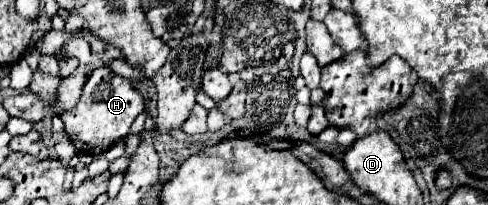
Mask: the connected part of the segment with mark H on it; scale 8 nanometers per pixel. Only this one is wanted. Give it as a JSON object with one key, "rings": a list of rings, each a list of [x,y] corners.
{"rings":[[[98,67],[92,71],[84,85],[84,93],[76,109],[62,115],[66,125],[66,133],[70,135],[72,143],[80,153],[92,153],[98,149],[98,155],[110,149],[114,143],[124,139],[130,131],[134,119],[146,109],[146,99],[140,89],[134,85],[132,79],[124,79],[110,71],[110,67]]]}

